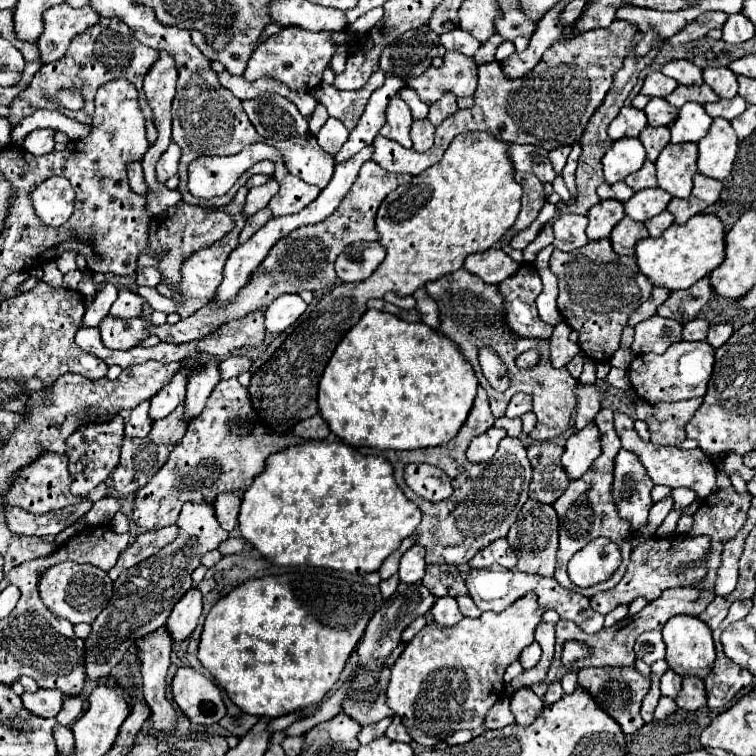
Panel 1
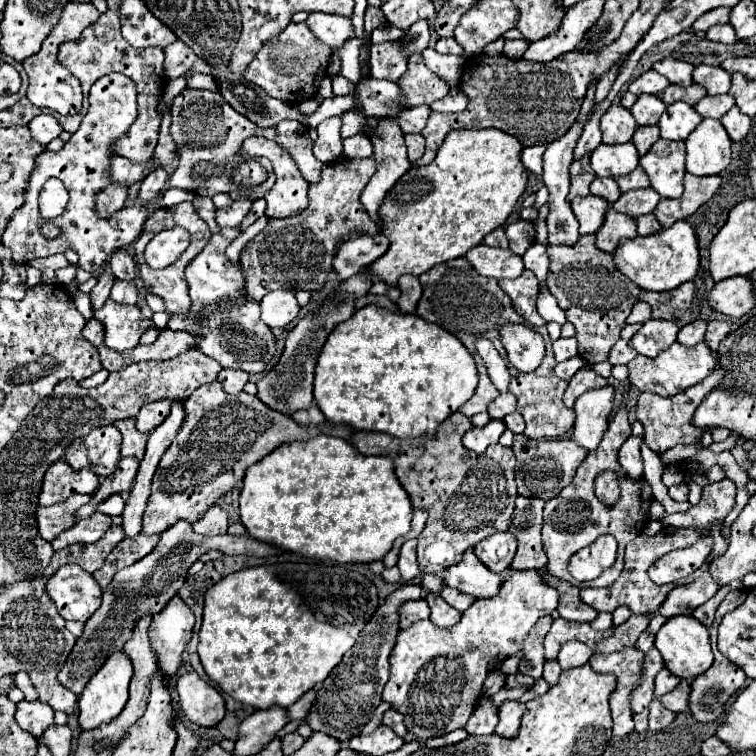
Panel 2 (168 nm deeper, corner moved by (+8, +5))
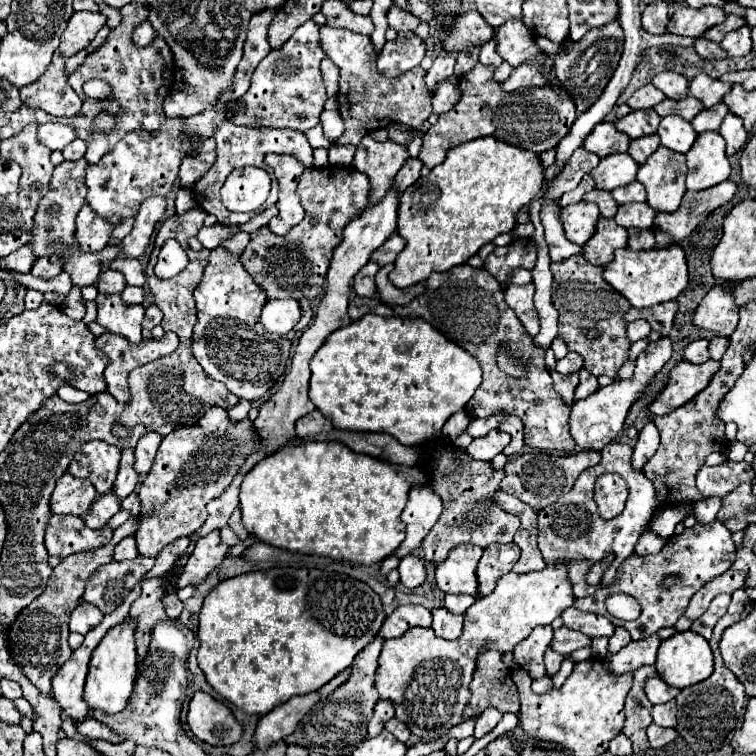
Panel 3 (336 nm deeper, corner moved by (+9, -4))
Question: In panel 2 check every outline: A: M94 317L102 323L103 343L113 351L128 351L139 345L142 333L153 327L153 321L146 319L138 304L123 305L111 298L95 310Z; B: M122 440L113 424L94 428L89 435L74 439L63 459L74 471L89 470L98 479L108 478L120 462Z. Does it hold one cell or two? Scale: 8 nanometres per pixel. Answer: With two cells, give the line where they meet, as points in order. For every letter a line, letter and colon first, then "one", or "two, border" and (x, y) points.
A: one
B: one

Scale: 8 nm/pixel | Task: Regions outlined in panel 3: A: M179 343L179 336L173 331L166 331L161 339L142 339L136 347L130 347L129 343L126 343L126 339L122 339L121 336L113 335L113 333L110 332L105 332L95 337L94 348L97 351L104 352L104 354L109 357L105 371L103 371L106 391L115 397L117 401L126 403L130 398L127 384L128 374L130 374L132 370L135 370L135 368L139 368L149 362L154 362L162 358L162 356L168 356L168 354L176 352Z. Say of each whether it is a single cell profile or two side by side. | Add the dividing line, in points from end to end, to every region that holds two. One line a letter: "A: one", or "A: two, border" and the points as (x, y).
A: one

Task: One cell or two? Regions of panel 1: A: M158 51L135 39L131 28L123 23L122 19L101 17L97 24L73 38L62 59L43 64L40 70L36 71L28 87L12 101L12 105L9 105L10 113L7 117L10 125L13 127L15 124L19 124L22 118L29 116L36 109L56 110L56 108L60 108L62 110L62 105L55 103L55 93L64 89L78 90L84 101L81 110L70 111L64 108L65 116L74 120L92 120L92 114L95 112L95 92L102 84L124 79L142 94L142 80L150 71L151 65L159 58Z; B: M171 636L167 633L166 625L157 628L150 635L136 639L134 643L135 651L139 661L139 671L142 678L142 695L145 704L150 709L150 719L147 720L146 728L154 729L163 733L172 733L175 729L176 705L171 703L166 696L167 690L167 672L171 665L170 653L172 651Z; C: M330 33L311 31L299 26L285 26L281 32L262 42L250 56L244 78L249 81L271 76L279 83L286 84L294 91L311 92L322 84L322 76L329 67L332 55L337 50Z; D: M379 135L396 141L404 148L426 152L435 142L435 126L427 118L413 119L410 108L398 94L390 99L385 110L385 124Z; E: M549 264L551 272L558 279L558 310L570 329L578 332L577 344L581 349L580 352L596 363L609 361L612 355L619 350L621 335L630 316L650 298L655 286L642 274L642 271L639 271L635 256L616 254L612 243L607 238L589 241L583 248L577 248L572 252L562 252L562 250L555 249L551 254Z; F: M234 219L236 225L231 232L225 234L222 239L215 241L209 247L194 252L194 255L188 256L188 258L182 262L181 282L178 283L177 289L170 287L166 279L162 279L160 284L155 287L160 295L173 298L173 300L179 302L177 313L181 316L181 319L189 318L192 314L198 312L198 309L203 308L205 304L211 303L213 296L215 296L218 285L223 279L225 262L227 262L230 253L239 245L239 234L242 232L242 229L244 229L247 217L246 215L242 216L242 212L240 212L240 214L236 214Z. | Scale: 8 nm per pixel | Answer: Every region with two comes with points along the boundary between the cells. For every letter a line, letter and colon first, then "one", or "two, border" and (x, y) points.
A: one
B: one
C: one
D: two, border (413, 119), (410, 125), (410, 138), (413, 146)
E: one
F: one

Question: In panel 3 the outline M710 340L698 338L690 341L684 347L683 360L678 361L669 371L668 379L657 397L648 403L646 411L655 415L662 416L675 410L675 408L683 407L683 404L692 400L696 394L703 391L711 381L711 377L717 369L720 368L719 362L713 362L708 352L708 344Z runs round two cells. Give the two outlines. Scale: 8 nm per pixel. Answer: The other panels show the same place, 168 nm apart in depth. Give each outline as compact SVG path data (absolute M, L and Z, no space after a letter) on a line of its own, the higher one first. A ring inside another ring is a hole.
M698 338L690 341L684 347L684 360L687 362L692 362L692 364L702 364L703 362L710 359L710 354L708 352L708 344L710 340L705 338Z
M708 359L702 364L692 364L687 360L678 361L669 371L668 379L657 397L648 403L646 411L662 416L683 407L696 394L703 391L711 377L720 368L719 362Z

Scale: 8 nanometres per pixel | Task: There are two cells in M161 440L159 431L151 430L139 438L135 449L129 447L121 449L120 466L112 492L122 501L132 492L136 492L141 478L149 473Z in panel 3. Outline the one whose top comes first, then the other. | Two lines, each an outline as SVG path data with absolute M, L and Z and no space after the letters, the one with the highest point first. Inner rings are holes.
M158 430L145 432L139 438L134 449L134 455L136 470L141 475L141 478L149 473L149 469L154 464L154 456L156 456L157 448L161 440L162 437Z
M124 447L121 449L120 466L117 478L114 480L113 493L123 501L125 497L136 492L141 475L138 474L135 464L134 449Z

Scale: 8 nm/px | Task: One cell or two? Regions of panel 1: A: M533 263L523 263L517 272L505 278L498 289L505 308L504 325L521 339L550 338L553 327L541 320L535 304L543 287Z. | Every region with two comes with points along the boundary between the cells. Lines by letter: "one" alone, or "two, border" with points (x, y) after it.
A: one

